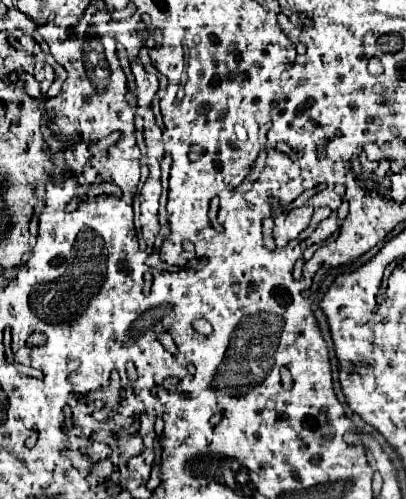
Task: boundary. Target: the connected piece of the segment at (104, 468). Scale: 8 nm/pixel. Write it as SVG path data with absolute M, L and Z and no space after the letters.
M109 458L99 462L96 466L92 466L91 472L101 478L107 478L114 471L114 465Z

